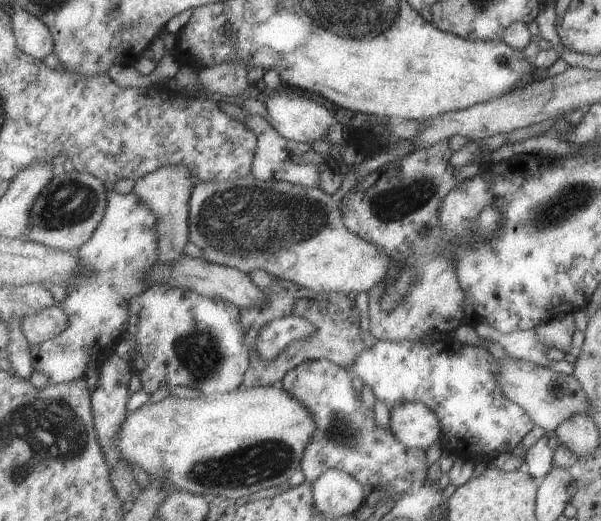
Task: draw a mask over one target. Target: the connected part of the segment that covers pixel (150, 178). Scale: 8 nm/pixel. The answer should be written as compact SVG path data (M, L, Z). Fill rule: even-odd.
M183 164L163 166L156 172L137 180L135 193L151 206L159 218L159 232L161 233L160 260L166 264L175 263L176 260L186 255L184 249L191 241L191 202L200 183L201 180L194 176L190 167Z

